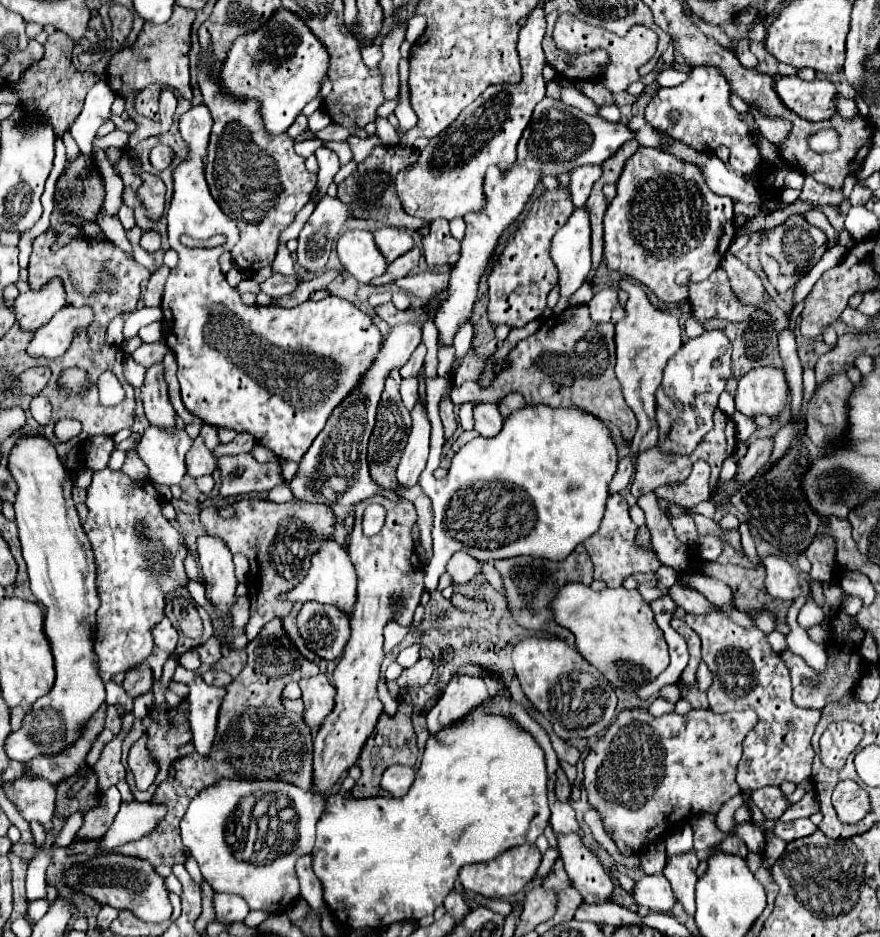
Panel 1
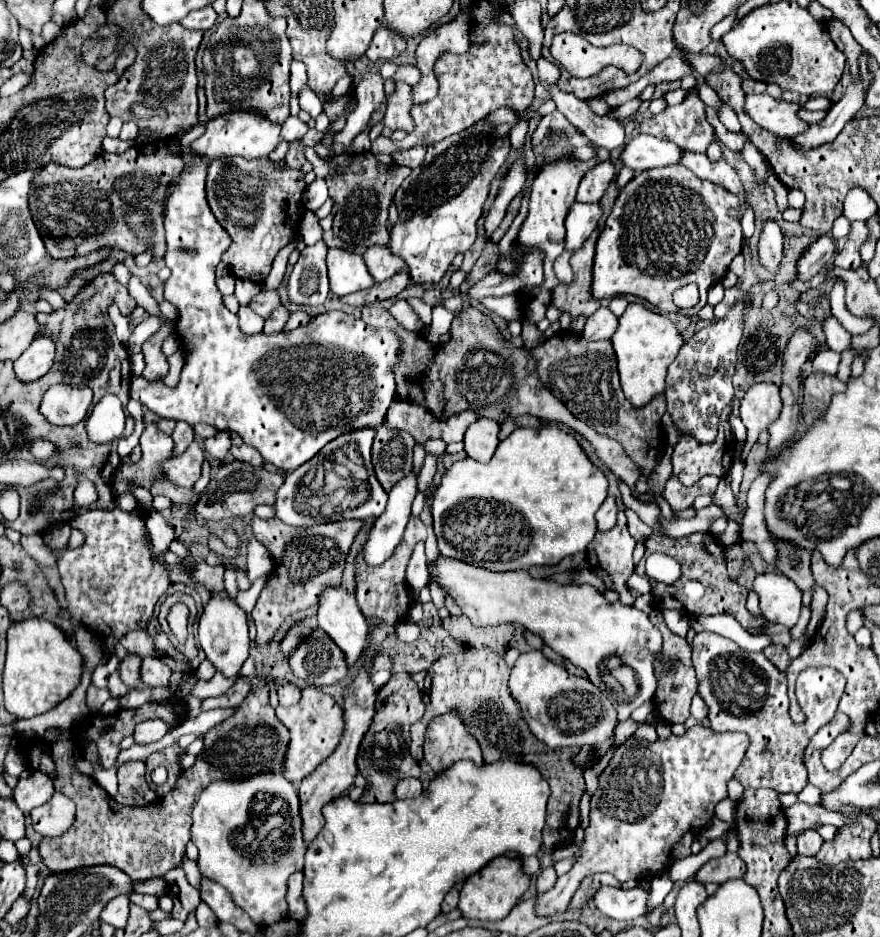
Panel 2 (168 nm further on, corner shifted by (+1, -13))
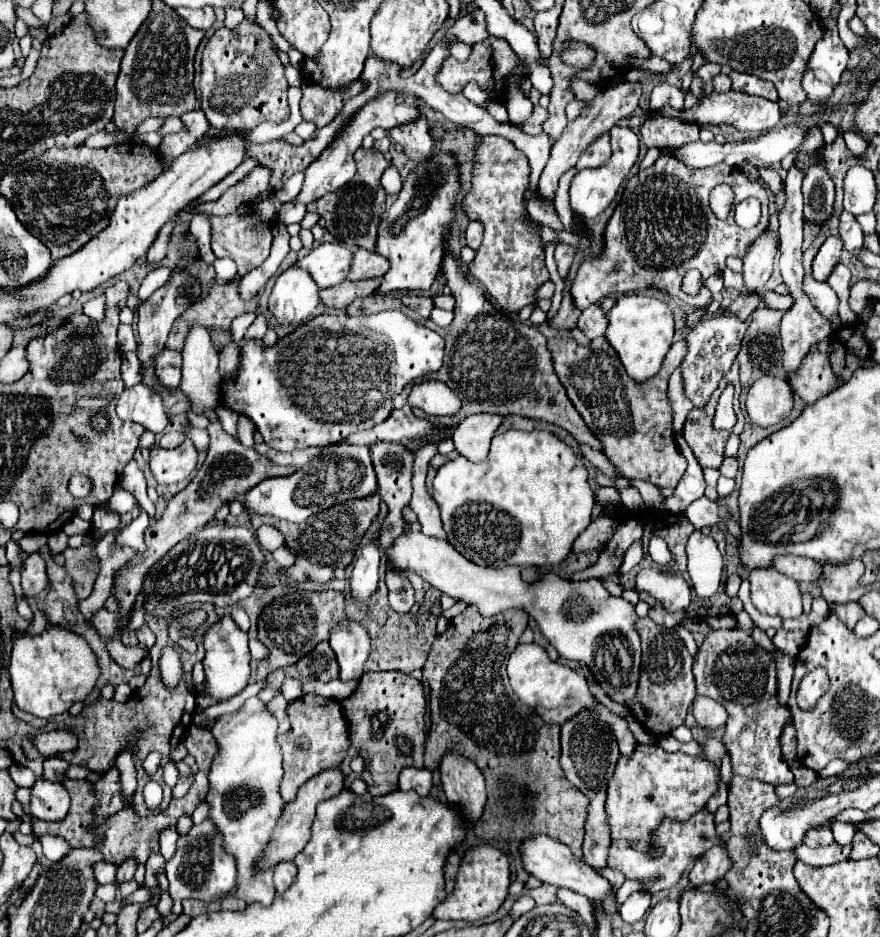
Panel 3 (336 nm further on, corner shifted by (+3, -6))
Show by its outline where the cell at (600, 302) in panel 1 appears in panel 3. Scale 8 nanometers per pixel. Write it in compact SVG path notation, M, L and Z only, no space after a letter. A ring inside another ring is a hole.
M599 303L591 305L589 309L585 309L585 311L579 315L577 327L579 327L589 339L595 339L595 337L599 337L599 335L605 333L605 329L607 329L607 317L605 317L605 313L601 311Z

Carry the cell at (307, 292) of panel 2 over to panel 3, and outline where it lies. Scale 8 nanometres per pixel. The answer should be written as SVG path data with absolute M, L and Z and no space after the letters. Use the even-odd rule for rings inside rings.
M289 267L277 277L269 297L269 311L281 327L305 323L319 305L319 287L311 275L299 267Z

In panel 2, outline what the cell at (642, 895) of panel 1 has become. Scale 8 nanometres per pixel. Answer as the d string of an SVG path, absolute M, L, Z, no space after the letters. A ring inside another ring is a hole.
M601 888L595 894L595 906L613 920L635 920L647 914L647 900L651 890L645 888Z

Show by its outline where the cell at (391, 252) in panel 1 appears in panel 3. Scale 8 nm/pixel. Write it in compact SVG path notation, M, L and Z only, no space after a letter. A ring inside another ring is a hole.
M357 249L351 259L351 269L347 273L349 281L363 281L363 279L375 279L383 277L383 273L389 269L389 261L377 253L369 253L365 249Z

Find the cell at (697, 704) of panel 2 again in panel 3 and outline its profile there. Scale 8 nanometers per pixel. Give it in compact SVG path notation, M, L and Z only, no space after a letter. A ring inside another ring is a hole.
M697 697L693 701L693 715L697 725L703 729L721 729L727 723L727 711L723 705L709 697Z

